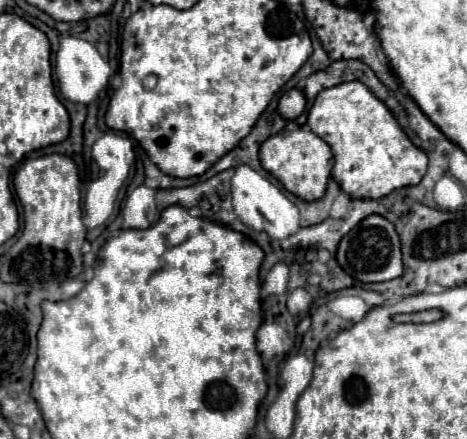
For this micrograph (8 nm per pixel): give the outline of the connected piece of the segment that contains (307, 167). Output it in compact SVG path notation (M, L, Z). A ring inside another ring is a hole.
M297 128L293 132L281 132L281 134L269 136L261 144L259 158L261 158L261 166L269 174L273 174L285 186L285 190L299 196L301 200L313 202L325 194L331 166L333 166L333 154L331 154L331 148L319 136L315 136L309 128Z

